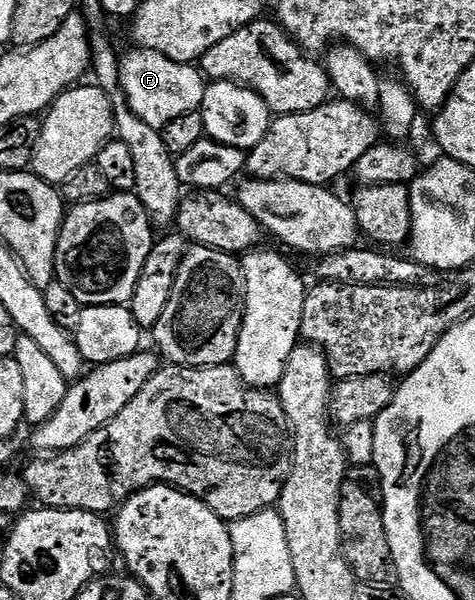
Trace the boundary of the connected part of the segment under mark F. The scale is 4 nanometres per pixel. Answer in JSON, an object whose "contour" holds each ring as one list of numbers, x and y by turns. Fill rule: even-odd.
{"contour":[[132,47,128,54,121,56,120,81,122,91,125,92,129,107,138,119,149,125,150,128,161,130,170,119,178,119,178,115,197,112,204,98,206,78,195,64,175,61,158,51,150,51,139,47]]}

